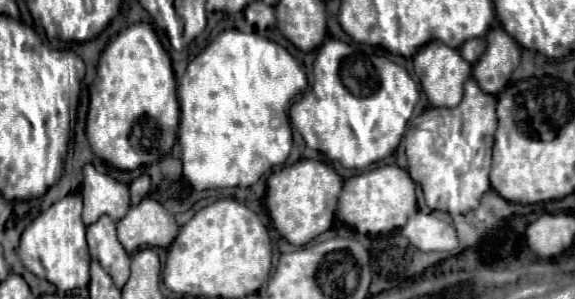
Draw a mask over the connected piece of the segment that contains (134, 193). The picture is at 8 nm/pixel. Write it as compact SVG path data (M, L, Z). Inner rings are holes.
M143 174L131 182L131 186L129 186L131 188L131 206L137 206L149 194L149 184L151 184L151 180L147 174Z

